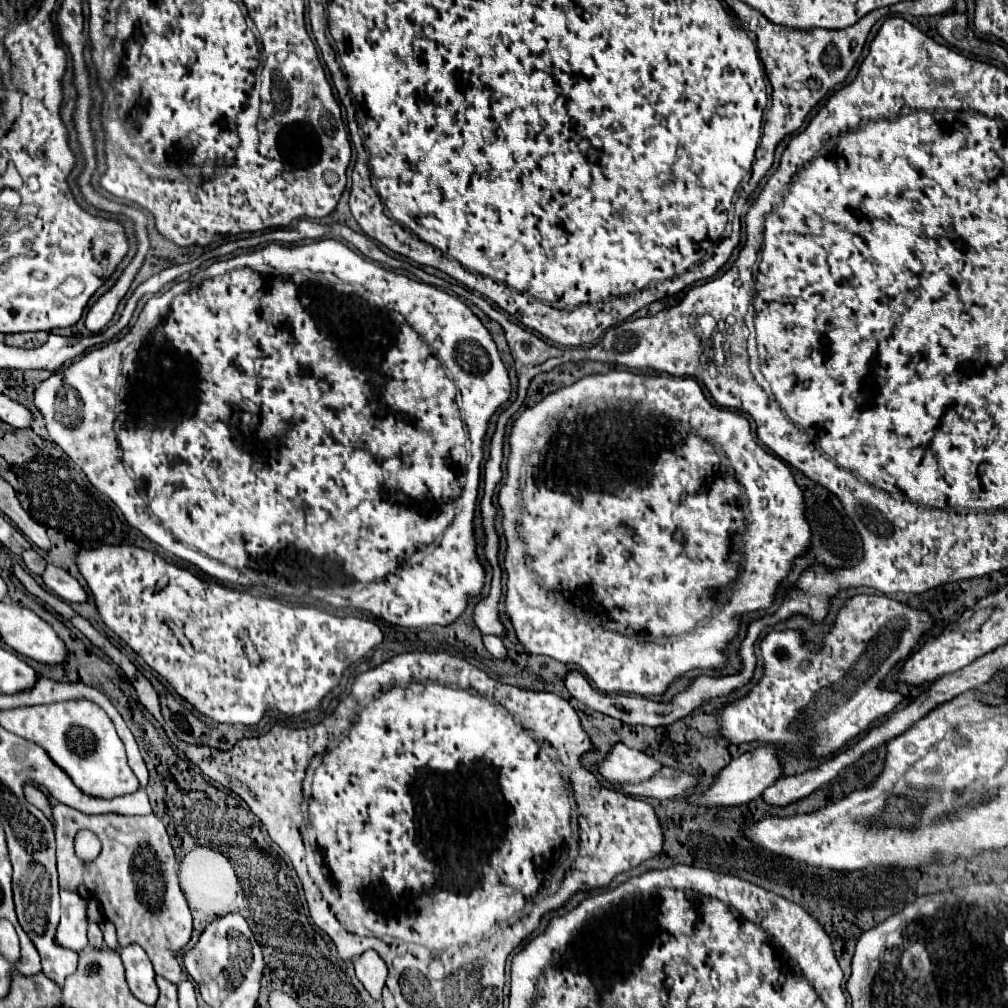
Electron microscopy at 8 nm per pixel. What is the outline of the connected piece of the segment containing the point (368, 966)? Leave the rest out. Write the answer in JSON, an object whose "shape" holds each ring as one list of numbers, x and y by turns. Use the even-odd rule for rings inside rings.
{"shape":[[367,950,359,958,355,958,353,964,357,978,363,982,367,992,373,998,381,998,381,990,387,978,387,964,383,962,383,958,375,950]]}

